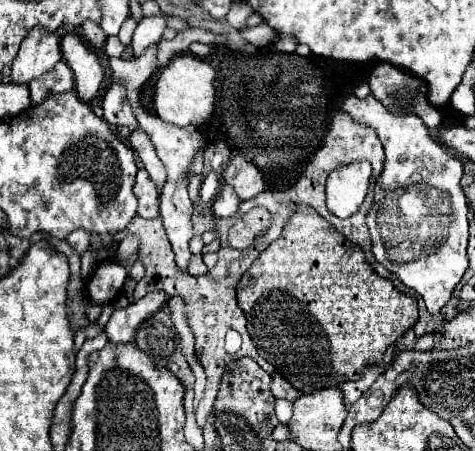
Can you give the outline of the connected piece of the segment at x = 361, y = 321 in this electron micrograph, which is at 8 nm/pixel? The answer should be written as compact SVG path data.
M298 205L280 237L258 255L236 289L238 305L248 319L248 331L258 353L302 393L356 381L362 369L370 363L380 363L384 351L418 319L416 299L400 293L392 281L380 277L366 261L364 251L348 243L308 205Z

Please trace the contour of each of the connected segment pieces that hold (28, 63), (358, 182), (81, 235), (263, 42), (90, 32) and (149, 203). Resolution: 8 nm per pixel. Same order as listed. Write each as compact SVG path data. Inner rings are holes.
M32 29L20 45L20 51L12 63L10 83L28 85L32 79L52 71L62 61L60 37L40 29Z
M364 161L332 171L326 183L328 211L340 219L348 219L350 215L354 215L368 193L370 175L372 167Z
M78 229L78 231L72 231L68 237L66 237L66 241L74 247L74 251L82 257L84 253L86 253L86 249L90 247L90 235L86 233L86 231L82 231L82 229Z
M262 21L260 25L256 25L252 29L242 29L242 37L248 43L252 43L254 47L266 47L266 45L270 45L274 41L276 33Z
M86 21L86 23L82 25L82 33L84 33L84 37L88 39L88 43L90 43L94 49L100 49L100 47L104 45L104 41L106 41L104 31L102 31L96 23L92 23L92 21Z
M138 169L134 193L138 197L138 215L144 219L158 217L158 189L146 169Z

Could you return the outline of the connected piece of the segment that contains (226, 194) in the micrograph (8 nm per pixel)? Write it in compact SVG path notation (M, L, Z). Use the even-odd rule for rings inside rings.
M222 187L220 193L214 197L214 205L212 211L216 217L232 217L238 211L238 195L232 191L232 187Z

